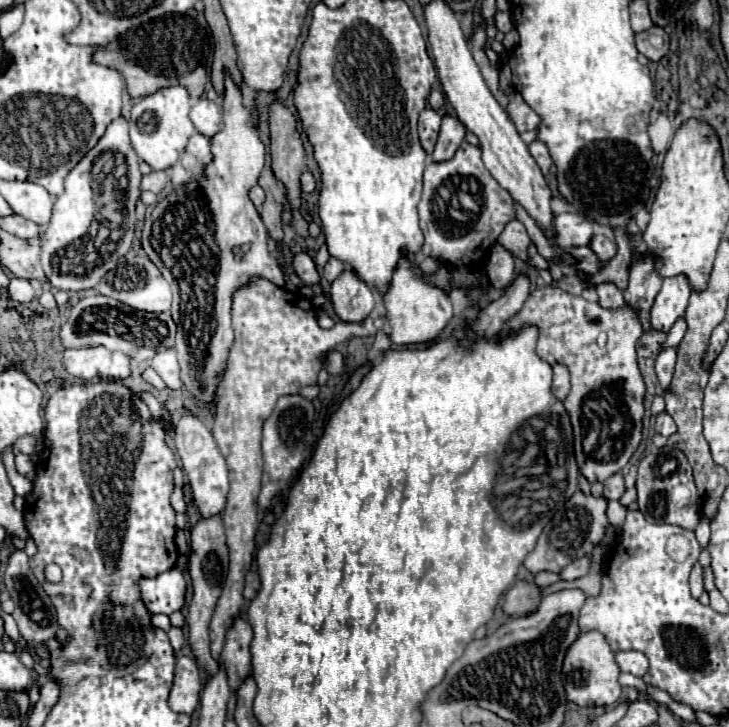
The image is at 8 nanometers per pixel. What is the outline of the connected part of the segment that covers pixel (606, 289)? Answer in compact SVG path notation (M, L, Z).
M603 283L595 287L597 295L599 295L599 305L605 309L617 309L617 307L625 307L625 299L623 293L613 285L613 283Z

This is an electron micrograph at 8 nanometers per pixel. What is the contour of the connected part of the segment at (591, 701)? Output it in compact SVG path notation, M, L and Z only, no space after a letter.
M587 631L577 637L563 661L563 679L567 699L579 707L609 707L615 705L621 697L619 685L621 669L615 661L615 653L611 651L607 639L599 631Z

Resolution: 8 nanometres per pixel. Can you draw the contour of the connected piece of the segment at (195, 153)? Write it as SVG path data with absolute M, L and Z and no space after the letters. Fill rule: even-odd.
M193 133L183 155L179 161L171 167L171 181L173 185L183 185L187 181L193 181L197 175L201 175L203 167L211 161L211 149L209 139L201 133Z

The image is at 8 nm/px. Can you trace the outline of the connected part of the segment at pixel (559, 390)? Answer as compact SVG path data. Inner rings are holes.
M555 365L553 367L553 385L551 385L551 391L553 391L553 395L559 399L559 401L563 401L565 397L567 397L567 393L569 393L569 371L567 371L567 367L563 367L563 365Z

